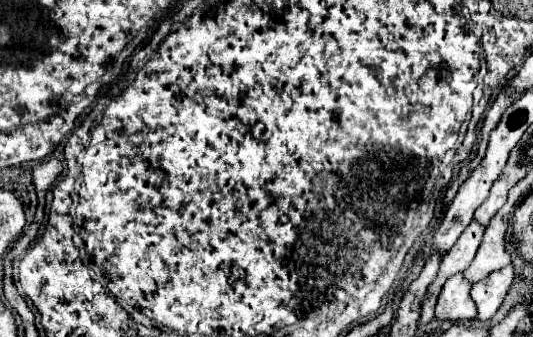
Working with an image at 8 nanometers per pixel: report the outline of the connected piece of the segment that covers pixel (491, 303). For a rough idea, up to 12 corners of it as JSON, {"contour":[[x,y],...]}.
{"contour":[[506,265],[472,285],[476,321],[490,321],[514,279]]}

